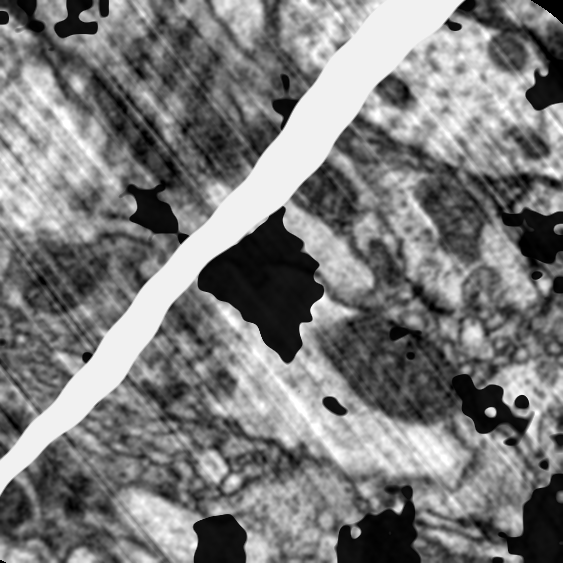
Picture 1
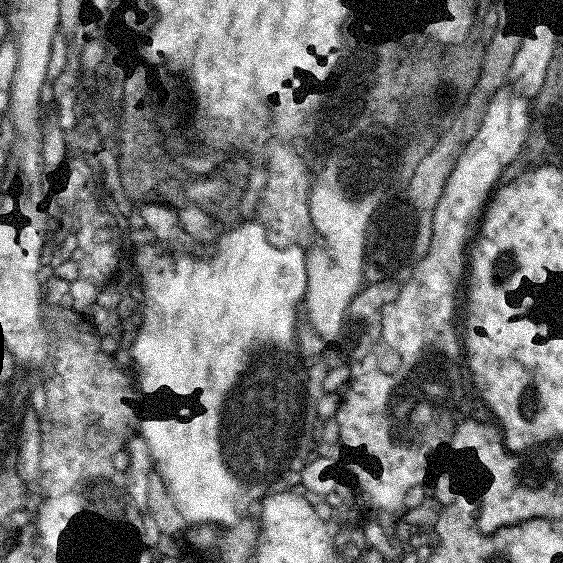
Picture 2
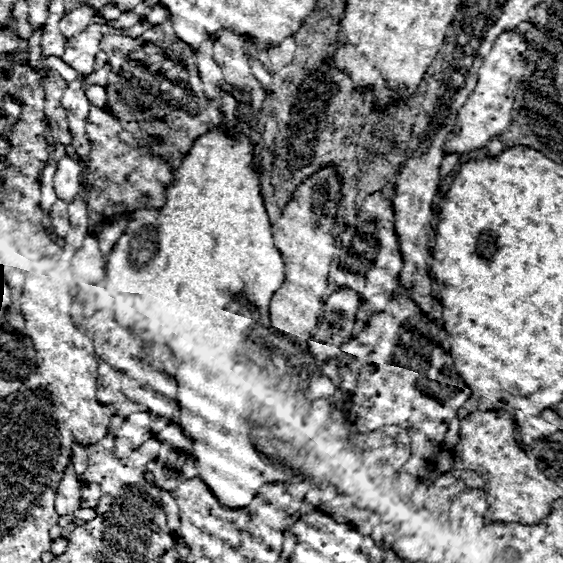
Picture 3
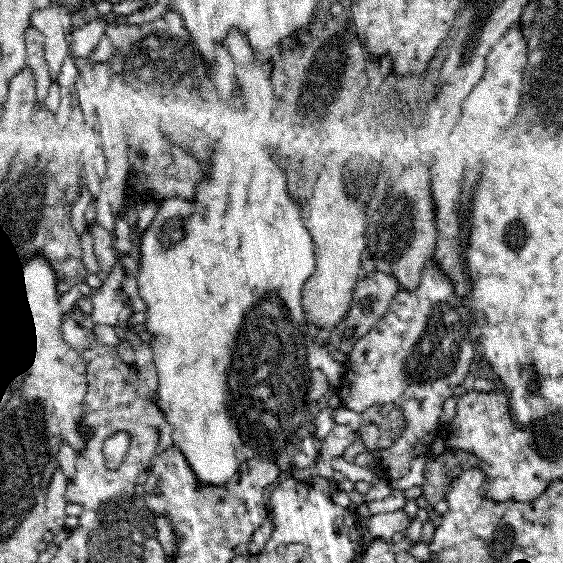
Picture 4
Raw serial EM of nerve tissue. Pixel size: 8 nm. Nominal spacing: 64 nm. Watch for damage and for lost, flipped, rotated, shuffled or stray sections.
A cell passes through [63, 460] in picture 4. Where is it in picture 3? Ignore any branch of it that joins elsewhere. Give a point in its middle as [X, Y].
[79, 459]

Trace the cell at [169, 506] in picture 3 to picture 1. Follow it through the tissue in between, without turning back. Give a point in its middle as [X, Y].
[427, 517]

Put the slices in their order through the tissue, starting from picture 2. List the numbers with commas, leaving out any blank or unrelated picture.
2, 1, 4, 3

